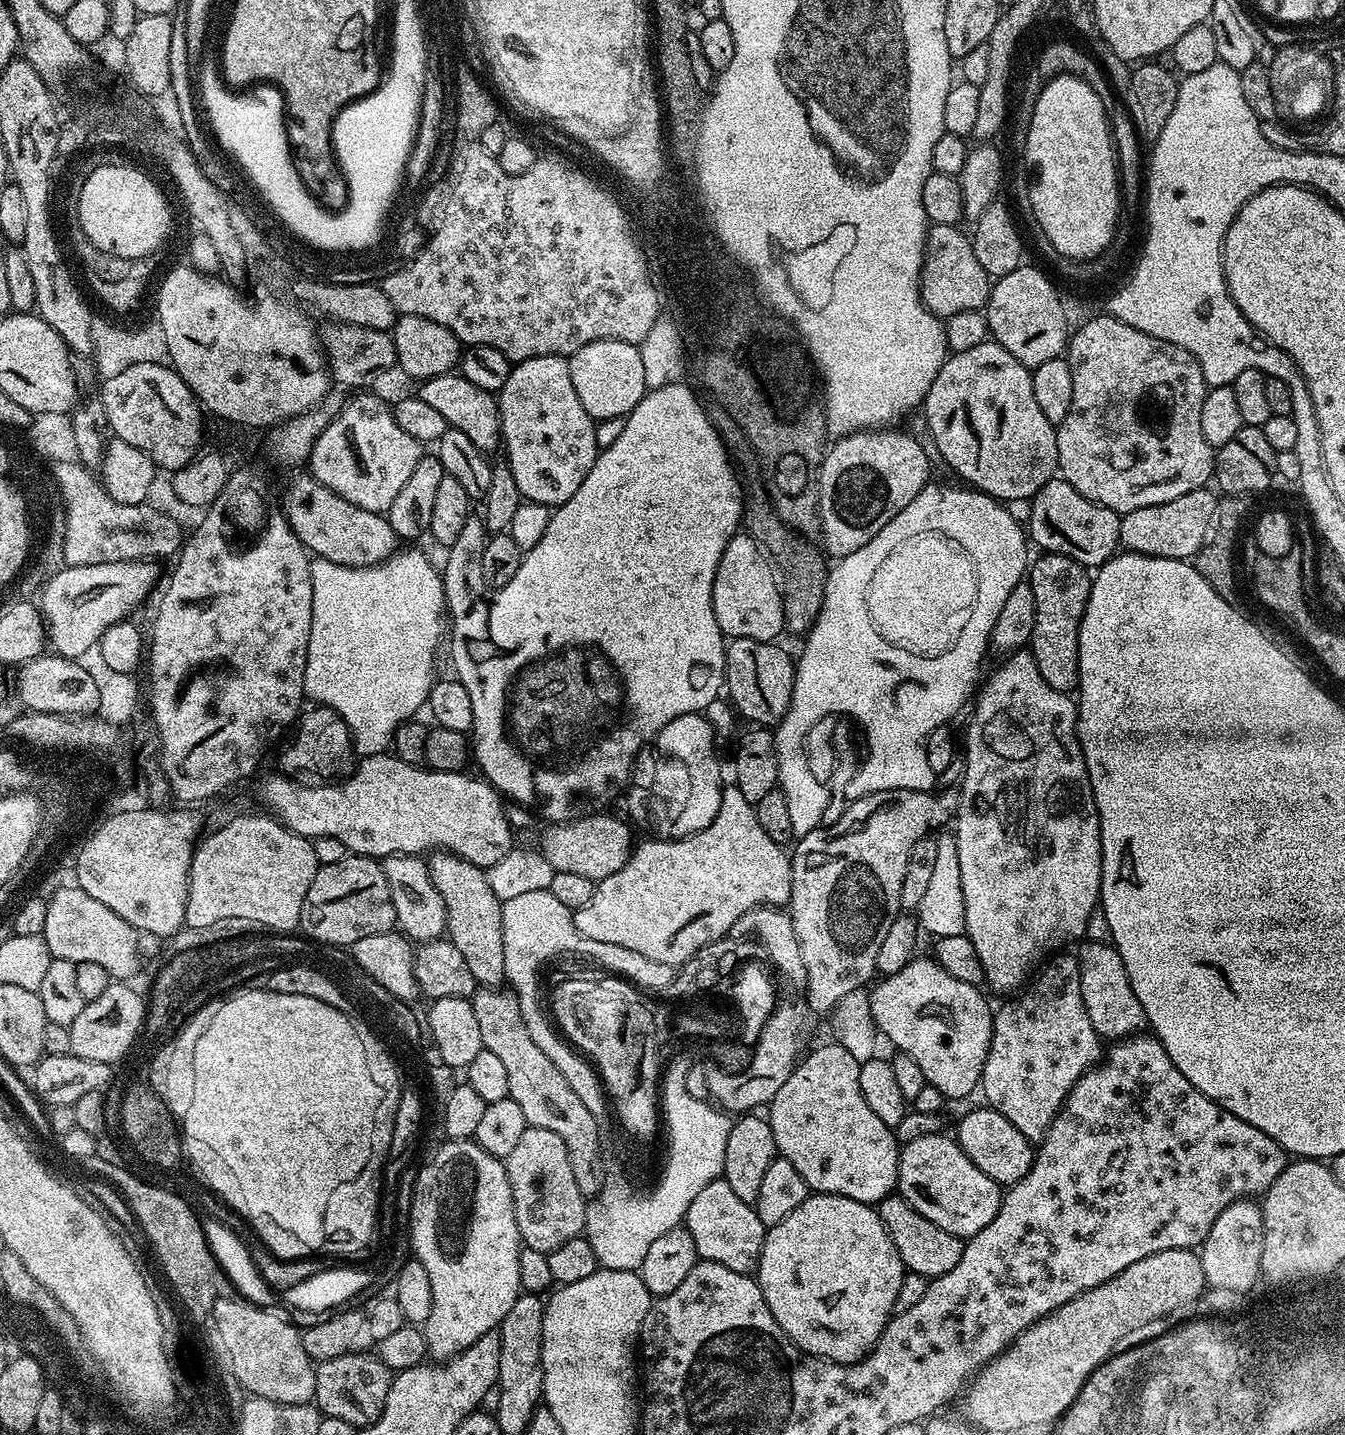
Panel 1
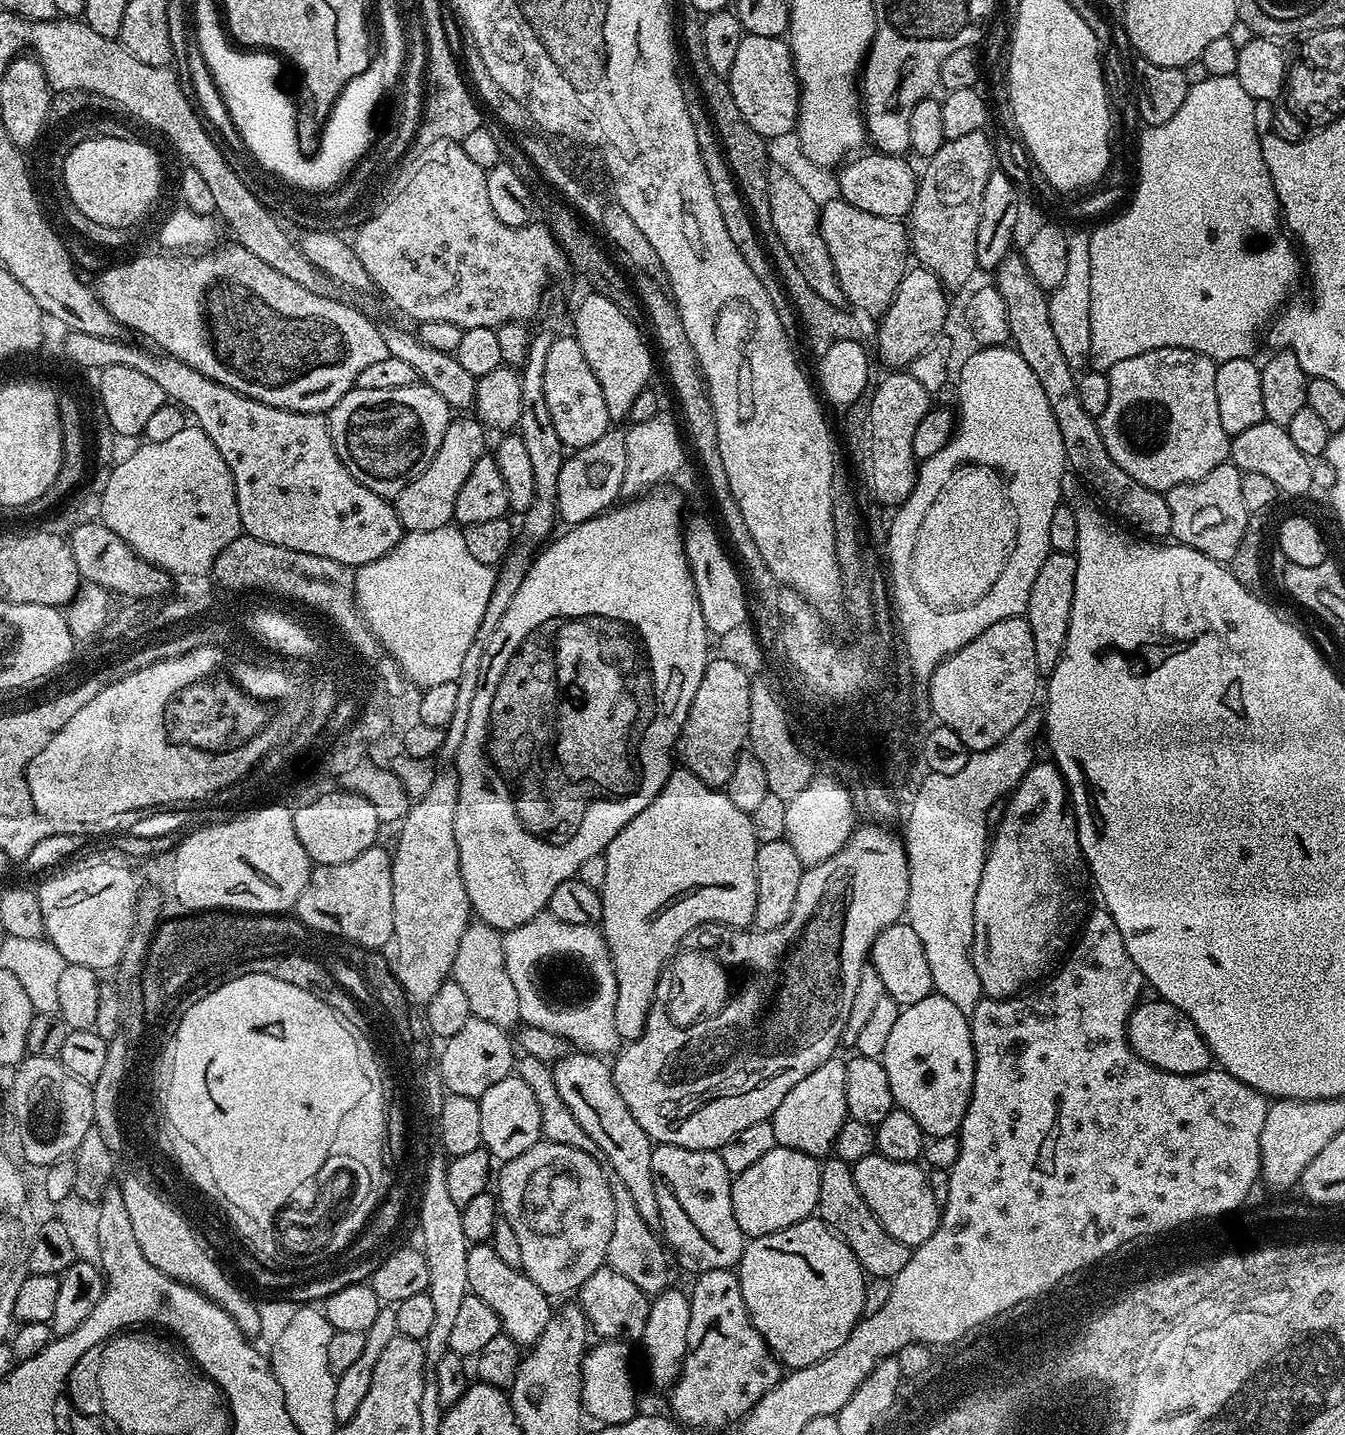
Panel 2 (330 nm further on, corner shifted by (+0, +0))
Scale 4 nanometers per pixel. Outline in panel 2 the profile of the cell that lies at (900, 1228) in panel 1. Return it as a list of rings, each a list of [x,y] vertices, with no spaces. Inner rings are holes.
[[[835,1158],[825,1159],[821,1163],[816,1212],[819,1219],[837,1236],[841,1236],[846,1246],[850,1246],[854,1258],[858,1258],[861,1268],[869,1277],[891,1280],[898,1274],[898,1270],[906,1267],[906,1262],[910,1262],[912,1249],[907,1244],[898,1242],[894,1234],[887,1232],[870,1210],[870,1206],[862,1202],[862,1194],[858,1194],[858,1186],[854,1186],[852,1165]]]

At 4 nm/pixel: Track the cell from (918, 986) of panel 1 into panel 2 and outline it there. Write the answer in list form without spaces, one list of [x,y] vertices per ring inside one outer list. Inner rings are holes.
[[[933,994],[922,998],[922,1002],[901,1007],[898,1022],[894,1022],[892,1033],[886,1042],[882,1063],[886,1078],[890,1078],[893,1105],[906,1110],[906,1114],[911,1114],[914,1122],[922,1126],[925,1137],[956,1136],[959,1133],[960,1123],[972,1097],[976,1055],[969,1017],[964,1016],[962,1010],[954,1006],[954,1002]]]

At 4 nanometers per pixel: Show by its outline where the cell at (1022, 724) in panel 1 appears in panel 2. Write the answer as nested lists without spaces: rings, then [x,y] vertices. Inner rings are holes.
[[[1052,762],[1040,763],[1033,763],[1003,805],[1004,817],[997,828],[995,825],[988,856],[984,859],[982,882],[978,882],[978,898],[974,898],[972,961],[974,970],[978,970],[984,996],[993,1000],[1015,997],[1027,989],[1024,988],[1027,984],[1035,985],[1039,976],[1047,977],[1074,936],[1072,919],[1076,916],[1076,888],[1072,883],[1080,868],[1082,872],[1076,813],[1072,810],[1068,784],[1060,769]]]

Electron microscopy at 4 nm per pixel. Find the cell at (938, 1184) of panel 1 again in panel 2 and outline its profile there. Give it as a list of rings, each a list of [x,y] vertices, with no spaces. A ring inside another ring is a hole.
[[[879,1154],[862,1158],[862,1162],[852,1165],[854,1186],[858,1186],[862,1202],[870,1206],[887,1232],[894,1234],[898,1242],[907,1244],[911,1249],[917,1248],[930,1238],[930,1234],[934,1234],[942,1211],[934,1198],[934,1190],[930,1190],[928,1173],[920,1166],[916,1162],[894,1162]]]

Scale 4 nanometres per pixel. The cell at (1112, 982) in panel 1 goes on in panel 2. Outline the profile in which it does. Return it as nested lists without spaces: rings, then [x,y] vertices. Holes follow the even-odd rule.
[[[1159,998],[1151,999],[1137,1003],[1128,1019],[1128,1044],[1134,1054],[1138,1054],[1142,1062],[1170,1074],[1189,1076],[1209,1071],[1213,1067],[1214,1057],[1208,1043],[1198,1034],[1194,1022],[1190,1022],[1178,1006]]]

